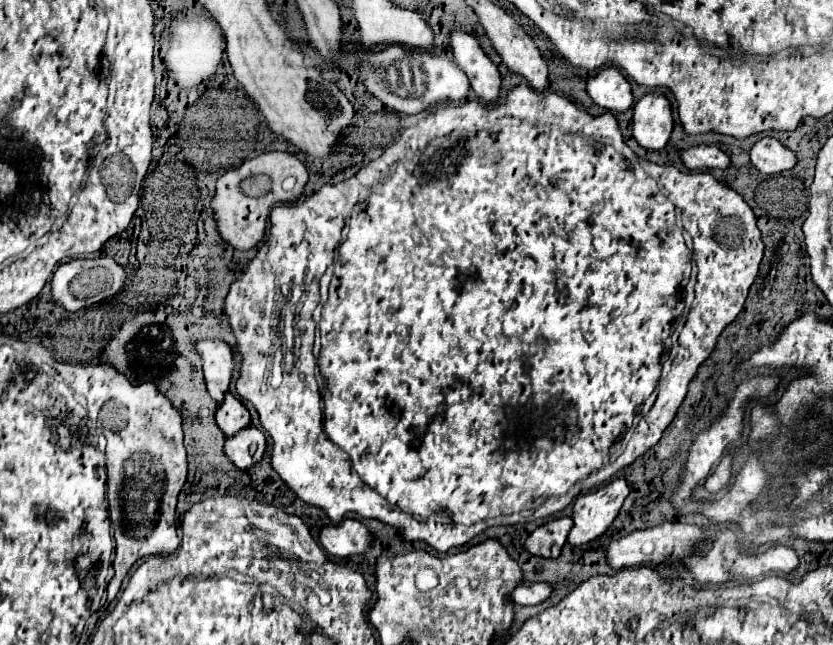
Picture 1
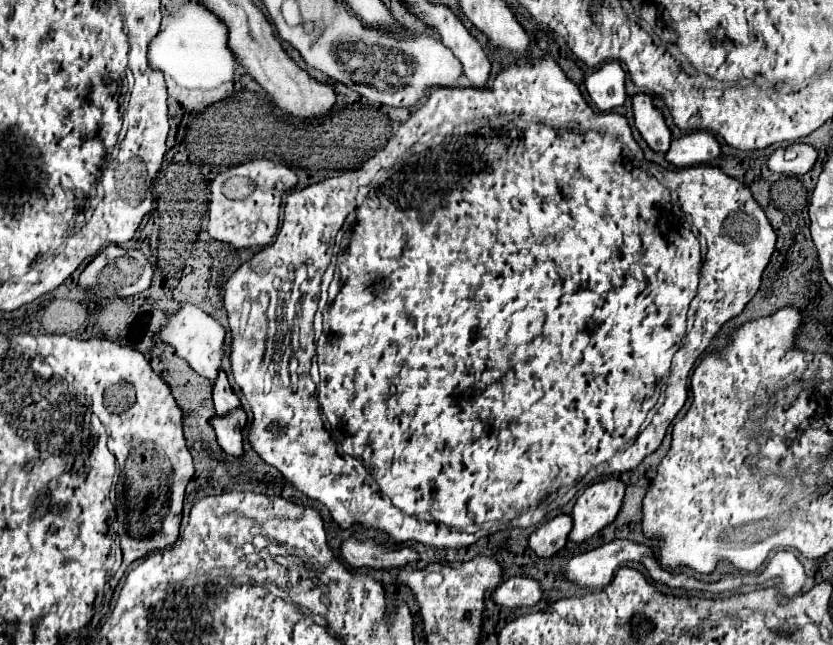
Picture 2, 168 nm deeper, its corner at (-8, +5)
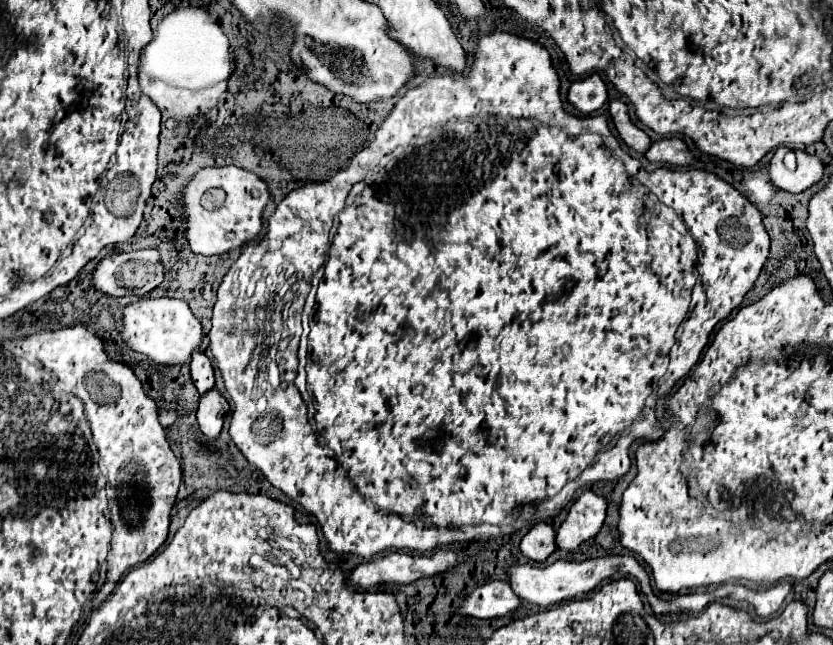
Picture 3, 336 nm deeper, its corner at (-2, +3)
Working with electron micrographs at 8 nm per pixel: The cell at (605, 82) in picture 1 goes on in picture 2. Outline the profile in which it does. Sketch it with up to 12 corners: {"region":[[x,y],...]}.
{"region":[[604,63],[584,85],[600,111],[626,101],[626,73]]}

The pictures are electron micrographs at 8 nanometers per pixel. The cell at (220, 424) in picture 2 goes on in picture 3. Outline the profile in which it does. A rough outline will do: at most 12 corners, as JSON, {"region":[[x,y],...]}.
{"region":[[216,389],[200,397],[196,415],[210,439],[220,437],[228,401]]}

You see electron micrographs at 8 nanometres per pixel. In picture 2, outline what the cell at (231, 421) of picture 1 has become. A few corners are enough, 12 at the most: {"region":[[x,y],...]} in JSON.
{"region":[[226,373],[212,385],[216,415],[226,415],[240,407],[240,401],[230,389]]}

